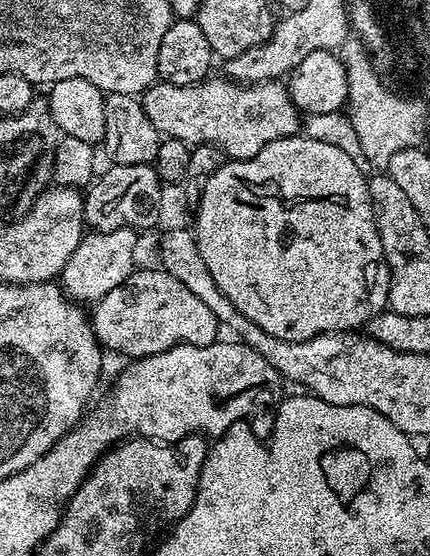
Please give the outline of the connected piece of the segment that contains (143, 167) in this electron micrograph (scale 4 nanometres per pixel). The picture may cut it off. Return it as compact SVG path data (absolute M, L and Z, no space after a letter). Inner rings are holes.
M108 164L107 170L100 172L92 180L85 193L83 203L83 220L88 230L104 233L118 229L144 231L147 227L154 228L160 205L160 191L163 182L152 164L117 165ZM126 203L139 205L126 205Z

